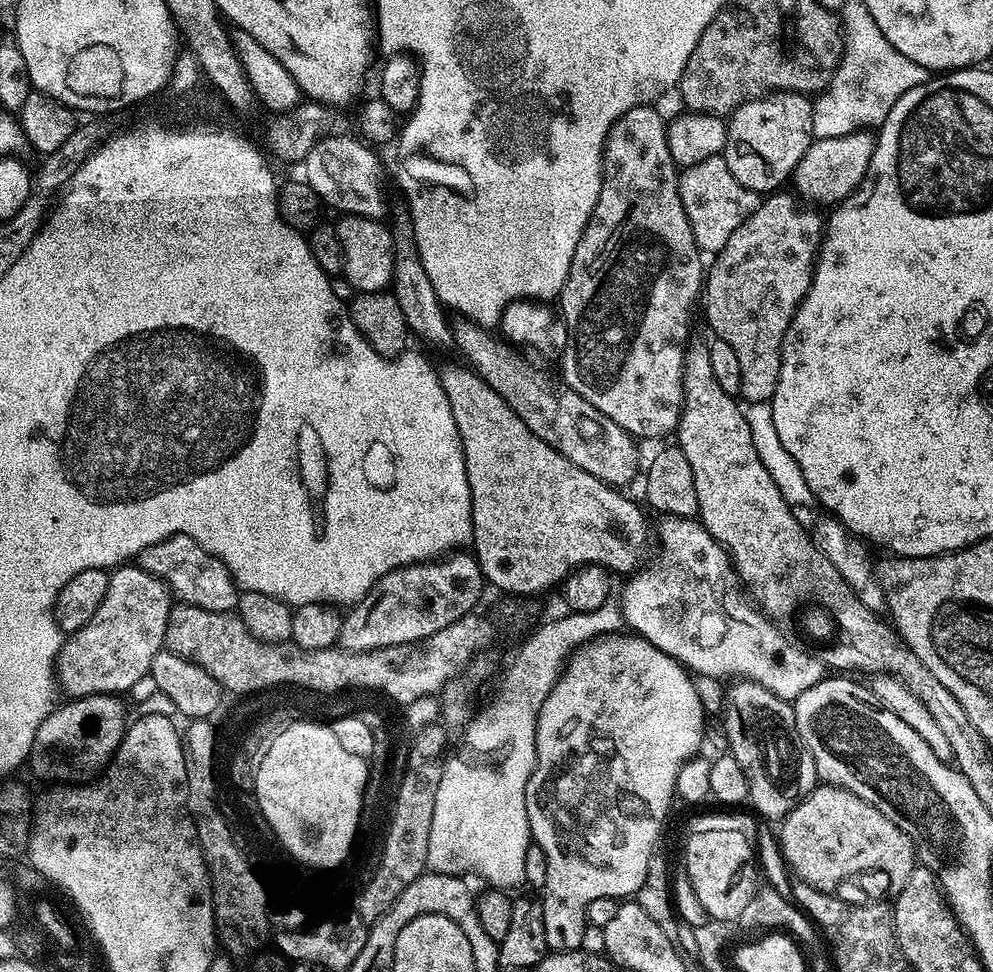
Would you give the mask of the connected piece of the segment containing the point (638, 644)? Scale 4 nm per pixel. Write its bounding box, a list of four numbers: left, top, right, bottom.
[526,634,706,952]

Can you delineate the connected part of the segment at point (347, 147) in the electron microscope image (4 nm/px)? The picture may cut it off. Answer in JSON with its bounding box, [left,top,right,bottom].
[303,137,388,221]

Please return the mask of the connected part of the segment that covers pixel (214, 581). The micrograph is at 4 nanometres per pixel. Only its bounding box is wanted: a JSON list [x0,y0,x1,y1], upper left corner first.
[138,534,241,612]

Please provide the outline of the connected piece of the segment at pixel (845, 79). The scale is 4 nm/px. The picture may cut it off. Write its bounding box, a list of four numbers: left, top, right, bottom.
[812,19,930,139]

